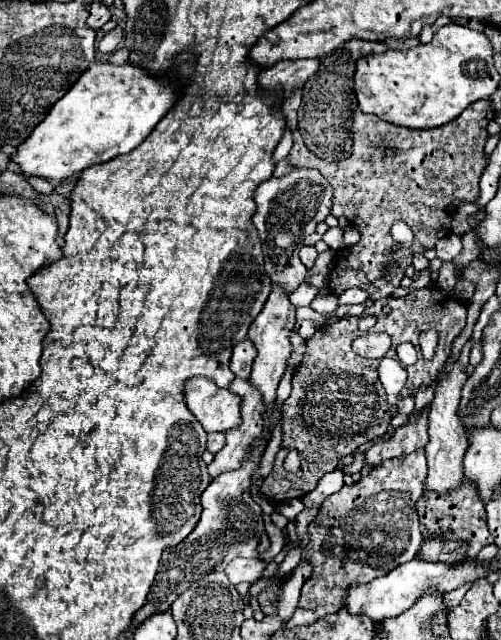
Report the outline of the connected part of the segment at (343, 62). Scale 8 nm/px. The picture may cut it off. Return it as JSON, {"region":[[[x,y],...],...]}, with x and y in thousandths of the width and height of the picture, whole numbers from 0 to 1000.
{"region":[[[697,63],[685,72],[677,72],[669,81],[653,84],[649,91],[641,91],[637,109],[613,125],[613,131],[605,138],[605,159],[601,159],[601,169],[597,169],[597,203],[601,203],[601,213],[605,213],[609,225],[613,225],[613,231],[625,234],[637,247],[677,250],[677,247],[693,247],[693,241],[701,238],[701,216],[693,209],[697,209],[697,200],[701,200],[701,191],[705,191],[701,188],[705,184],[705,175],[713,172],[713,153],[709,153],[709,141],[705,141],[709,97],[721,88],[733,88],[733,84],[764,84],[772,78],[776,78],[776,72],[768,66]]]}

